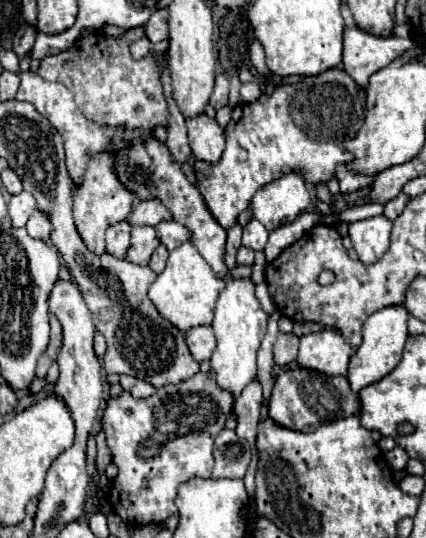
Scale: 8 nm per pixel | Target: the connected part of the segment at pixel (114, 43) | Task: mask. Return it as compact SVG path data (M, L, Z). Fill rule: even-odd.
M130 29L124 37L106 37L104 33L98 35L86 35L80 37L70 49L58 53L58 55L50 55L42 61L38 75L48 79L48 81L60 81L64 83L68 89L72 89L74 93L74 101L78 103L78 107L84 111L84 115L88 119L92 119L94 123L100 125L126 125L126 127L144 127L144 129L154 129L156 125L166 125L168 119L168 107L166 107L166 99L162 95L162 83L160 83L160 71L154 65L152 57L146 55L144 59L136 61L130 55L130 43L134 39L144 37L144 29Z

